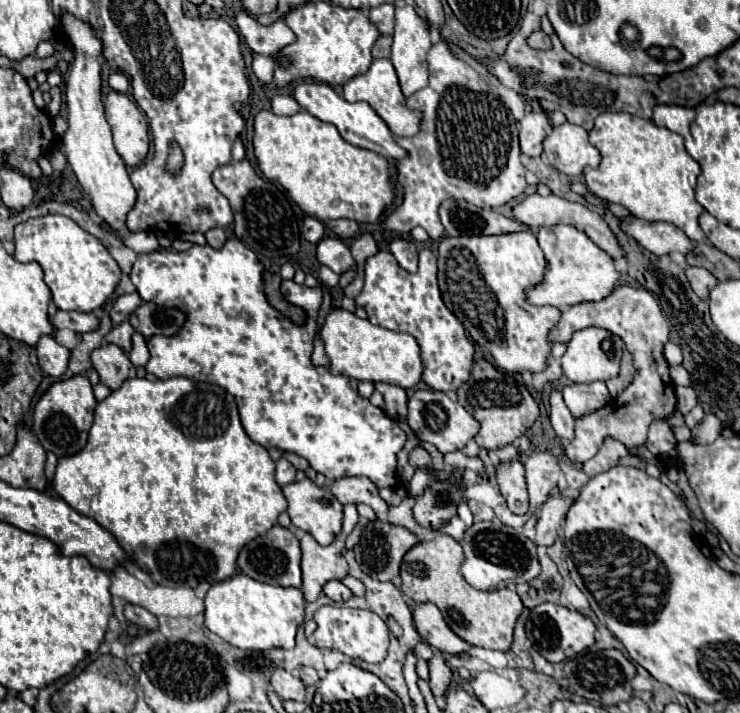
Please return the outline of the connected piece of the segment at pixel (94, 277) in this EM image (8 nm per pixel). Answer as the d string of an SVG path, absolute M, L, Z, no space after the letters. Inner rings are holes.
M40 216L26 220L16 226L14 242L14 258L18 262L38 262L42 266L44 280L52 290L52 302L60 310L94 312L114 294L120 282L120 266L110 256L108 248L66 216Z

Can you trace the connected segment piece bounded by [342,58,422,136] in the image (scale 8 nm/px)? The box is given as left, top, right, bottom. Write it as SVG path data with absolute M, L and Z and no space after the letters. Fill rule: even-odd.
M386 58L374 60L372 66L370 66L370 70L366 74L354 76L350 82L346 82L344 88L342 88L342 94L350 102L366 100L376 110L376 114L390 126L390 130L394 132L394 136L414 136L420 130L422 112L420 110L412 110L412 108L406 106L406 98L404 98L402 90L400 90L394 66Z

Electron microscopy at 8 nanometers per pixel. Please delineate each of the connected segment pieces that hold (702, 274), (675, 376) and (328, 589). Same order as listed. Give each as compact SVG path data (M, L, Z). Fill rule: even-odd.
M688 268L686 270L686 276L688 276L688 282L692 286L692 290L698 294L698 298L702 300L708 300L708 294L710 290L718 284L718 280L708 272L708 270L702 270L702 268Z
M670 366L670 376L672 376L672 380L674 380L674 384L676 386L692 386L692 382L690 382L690 374L686 372L686 368L684 366Z
M330 580L326 586L324 586L324 594L334 600L334 602L346 602L348 598L352 598L352 592L340 582L340 580Z

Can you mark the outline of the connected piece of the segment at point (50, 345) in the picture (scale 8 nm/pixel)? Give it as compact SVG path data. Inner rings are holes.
M42 336L36 346L36 352L38 352L40 368L44 374L58 378L66 372L68 360L70 360L70 350L64 348L62 344L58 344L54 338Z

